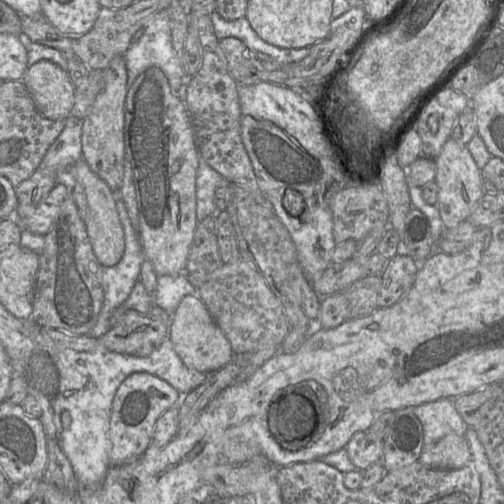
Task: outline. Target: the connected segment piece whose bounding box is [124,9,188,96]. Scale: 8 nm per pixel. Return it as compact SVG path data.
M168 9L162 10L153 17L145 27L141 38L131 44L124 57L129 87L150 67L158 67L164 72L175 96L181 85L188 80L172 44Z

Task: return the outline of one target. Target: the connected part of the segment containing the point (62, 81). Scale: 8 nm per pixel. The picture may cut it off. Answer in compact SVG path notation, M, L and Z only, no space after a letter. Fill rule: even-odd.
M40 60L22 78L37 110L50 120L65 120L75 101L75 85L57 64Z

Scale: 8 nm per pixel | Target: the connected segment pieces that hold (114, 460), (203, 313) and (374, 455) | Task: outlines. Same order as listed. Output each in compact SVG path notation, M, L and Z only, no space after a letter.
M146 373L128 376L118 387L112 402L109 439L110 465L120 466L138 459L152 442L158 418L169 408L178 406L182 395L168 382Z
M186 295L171 317L168 330L174 350L190 369L212 374L234 360L231 345L223 331L216 324L203 301L196 295Z
M369 430L355 433L345 449L357 470L365 471L371 465L382 462L384 440Z

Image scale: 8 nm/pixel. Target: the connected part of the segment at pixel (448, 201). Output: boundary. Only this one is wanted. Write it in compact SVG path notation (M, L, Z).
M451 137L444 143L441 152L435 158L435 163L435 182L438 186L436 206L445 229L451 229L469 218L485 193L481 170L477 167L467 146L457 143Z

